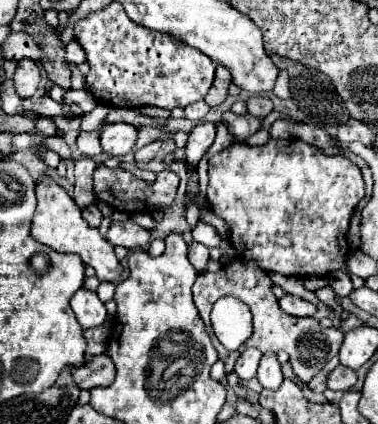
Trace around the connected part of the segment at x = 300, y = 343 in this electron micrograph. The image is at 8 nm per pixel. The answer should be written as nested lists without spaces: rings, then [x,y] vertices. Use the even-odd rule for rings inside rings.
[[[237,259],[229,265],[225,265],[219,273],[199,273],[197,281],[193,285],[193,301],[195,307],[199,309],[199,315],[207,327],[207,333],[211,333],[211,325],[209,325],[209,313],[211,313],[211,305],[225,295],[233,295],[237,299],[241,299],[243,303],[249,305],[251,313],[253,313],[253,335],[251,339],[247,339],[247,347],[257,347],[259,351],[285,351],[291,359],[291,367],[295,371],[295,375],[303,381],[309,383],[323,367],[329,359],[333,359],[339,353],[339,347],[343,343],[343,333],[335,327],[323,329],[319,325],[317,319],[313,317],[291,317],[287,315],[281,307],[277,297],[273,295],[273,281],[269,279],[269,273],[265,273],[257,263],[253,261],[245,261],[245,259]]]

